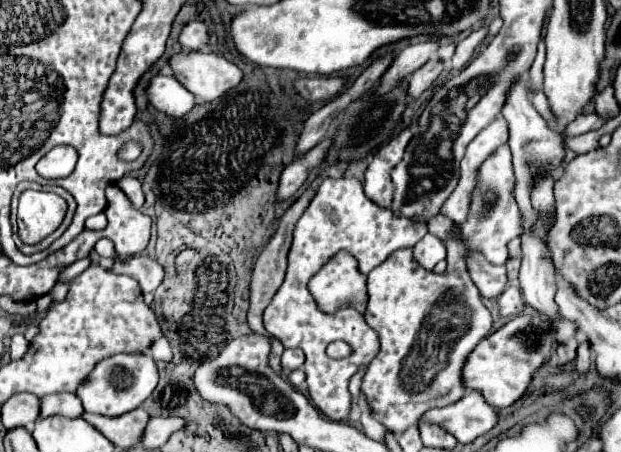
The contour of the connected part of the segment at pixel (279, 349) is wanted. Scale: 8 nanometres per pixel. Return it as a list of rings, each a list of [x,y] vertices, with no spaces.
[[[305,189],[305,193],[285,211],[285,215],[279,219],[279,227],[275,231],[275,235],[271,237],[271,241],[265,245],[265,249],[261,251],[261,255],[257,257],[255,261],[255,269],[253,269],[253,279],[251,279],[251,307],[249,307],[249,313],[247,313],[247,323],[249,323],[249,329],[257,335],[263,335],[271,341],[271,353],[269,353],[269,365],[275,373],[281,373],[281,365],[279,365],[279,359],[281,359],[281,353],[283,353],[283,345],[273,339],[269,333],[265,333],[265,327],[261,323],[261,315],[265,311],[265,307],[269,305],[269,301],[273,299],[273,295],[277,293],[277,289],[281,287],[283,283],[283,277],[285,277],[285,267],[287,267],[287,253],[289,253],[289,245],[291,245],[291,235],[293,235],[293,229],[295,229],[295,223],[297,219],[303,215],[303,209],[309,205],[309,201],[313,199],[315,195],[315,189]]]

